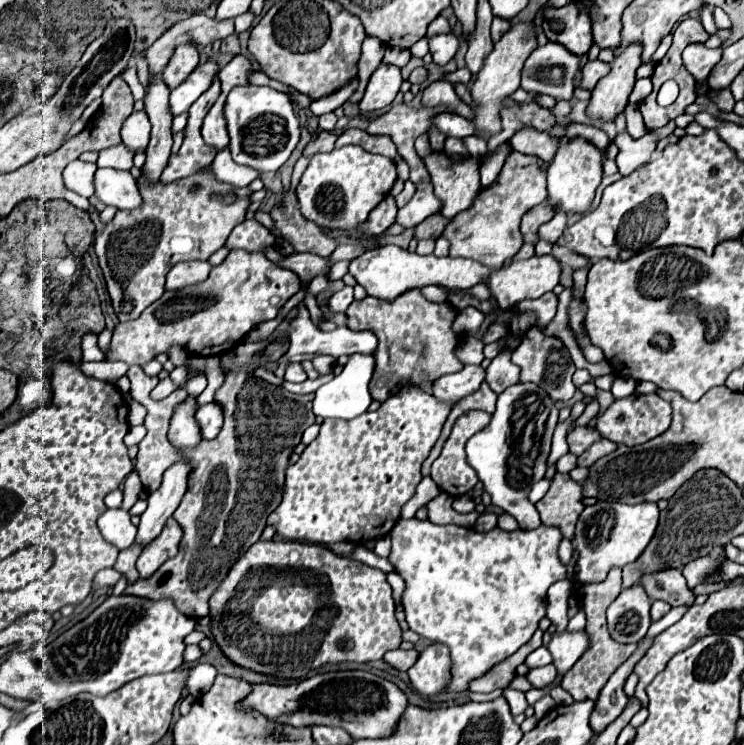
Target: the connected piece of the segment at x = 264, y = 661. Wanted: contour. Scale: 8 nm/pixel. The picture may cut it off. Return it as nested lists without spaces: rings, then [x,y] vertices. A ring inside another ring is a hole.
[[[272,539],[272,541],[258,541],[254,543],[230,569],[228,577],[220,583],[220,589],[210,599],[210,617],[212,617],[212,637],[220,645],[226,657],[230,657],[234,663],[248,667],[252,671],[268,673],[274,677],[282,679],[306,679],[314,669],[326,665],[326,663],[342,663],[342,661],[354,661],[354,663],[366,663],[366,661],[376,661],[382,659],[386,651],[398,649],[402,643],[402,629],[400,623],[394,617],[396,605],[392,599],[392,589],[386,583],[386,575],[380,569],[372,569],[368,565],[356,563],[346,557],[338,557],[332,551],[312,545],[312,543],[300,543],[300,541],[282,541],[282,539]]]

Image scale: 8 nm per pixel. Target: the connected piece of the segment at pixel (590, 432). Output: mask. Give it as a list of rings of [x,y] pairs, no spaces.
[[[574,427],[568,433],[568,445],[570,445],[570,453],[574,455],[582,455],[592,443],[600,441],[600,433],[594,427]]]

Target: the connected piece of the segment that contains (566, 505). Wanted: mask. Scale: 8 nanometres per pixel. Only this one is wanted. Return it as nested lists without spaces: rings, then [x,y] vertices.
[[[556,473],[550,481],[548,493],[536,503],[540,519],[544,525],[554,525],[562,531],[566,539],[574,537],[574,525],[584,509],[582,489],[568,473]]]

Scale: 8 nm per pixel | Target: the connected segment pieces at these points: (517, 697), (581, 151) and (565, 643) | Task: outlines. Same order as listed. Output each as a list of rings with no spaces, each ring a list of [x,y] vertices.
[[[504,689],[504,697],[506,697],[506,701],[508,701],[508,705],[510,705],[510,711],[512,711],[514,715],[520,715],[520,713],[526,711],[528,703],[526,703],[526,695],[524,695],[522,691]]]
[[[570,139],[562,145],[548,167],[548,203],[564,213],[586,213],[594,201],[594,191],[602,179],[602,155],[586,139]]]
[[[562,633],[562,635],[554,635],[550,641],[550,653],[554,657],[554,667],[558,669],[560,675],[564,675],[576,659],[582,657],[582,653],[588,647],[588,637],[586,633]]]

